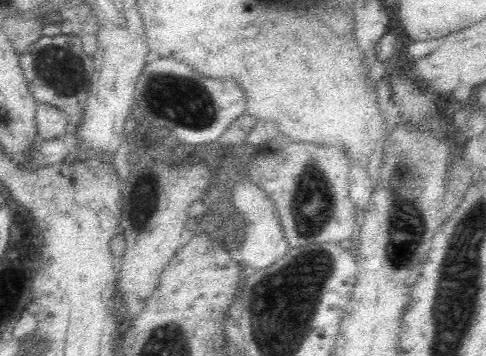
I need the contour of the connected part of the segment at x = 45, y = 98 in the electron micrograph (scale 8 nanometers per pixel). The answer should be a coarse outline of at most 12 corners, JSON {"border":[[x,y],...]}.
{"border":[[66,30],[19,64],[37,105],[82,121],[92,56]]}

